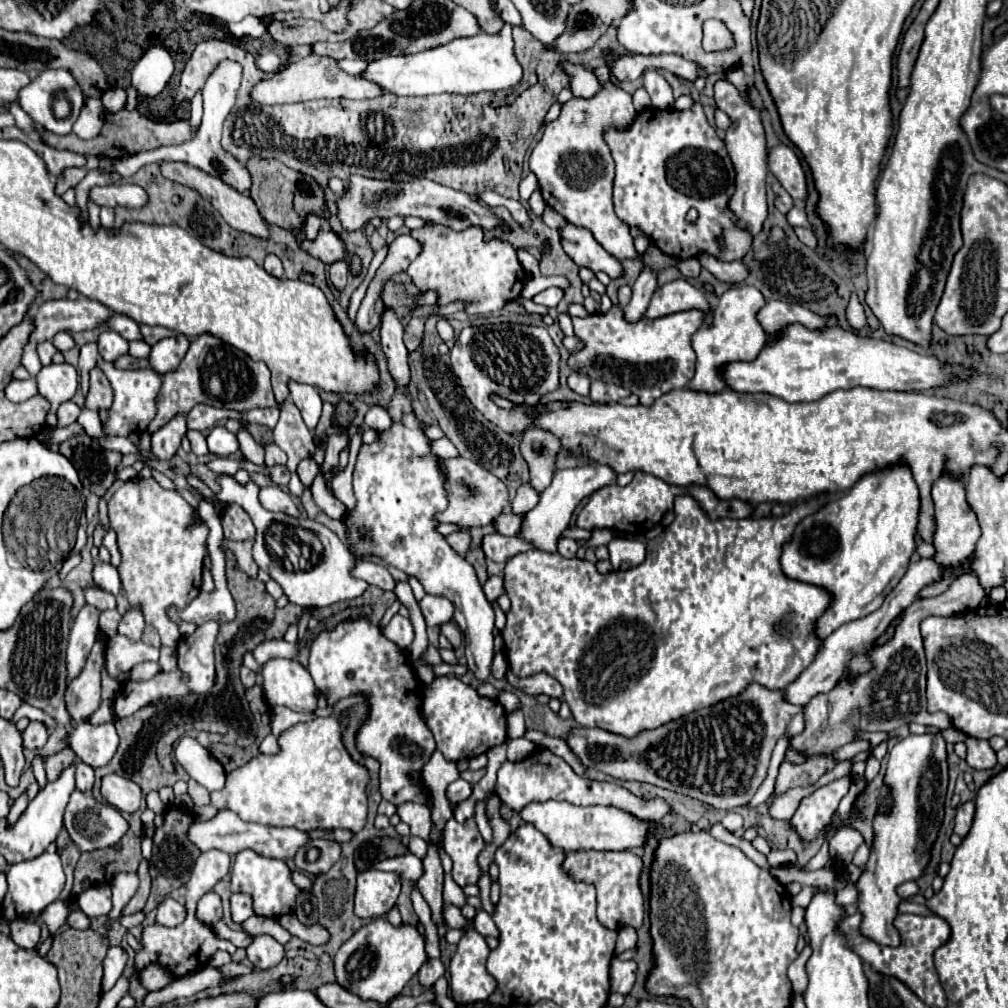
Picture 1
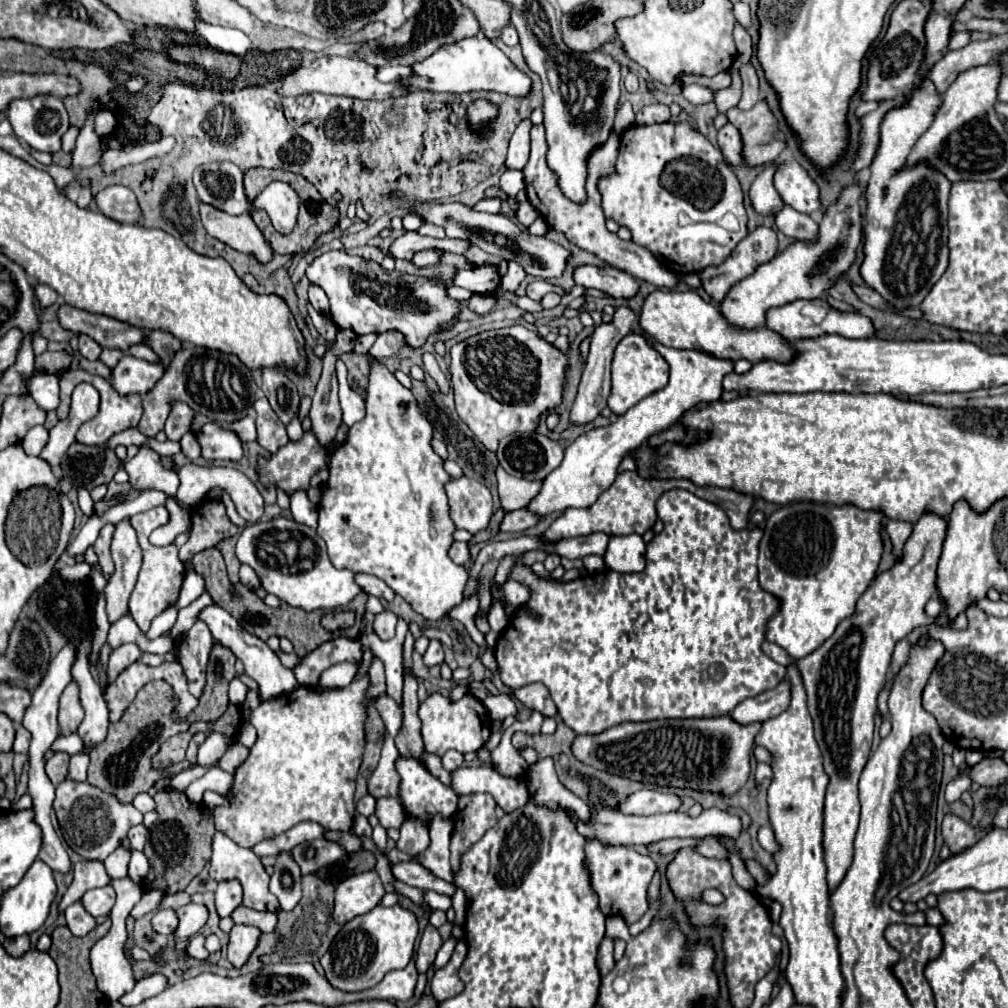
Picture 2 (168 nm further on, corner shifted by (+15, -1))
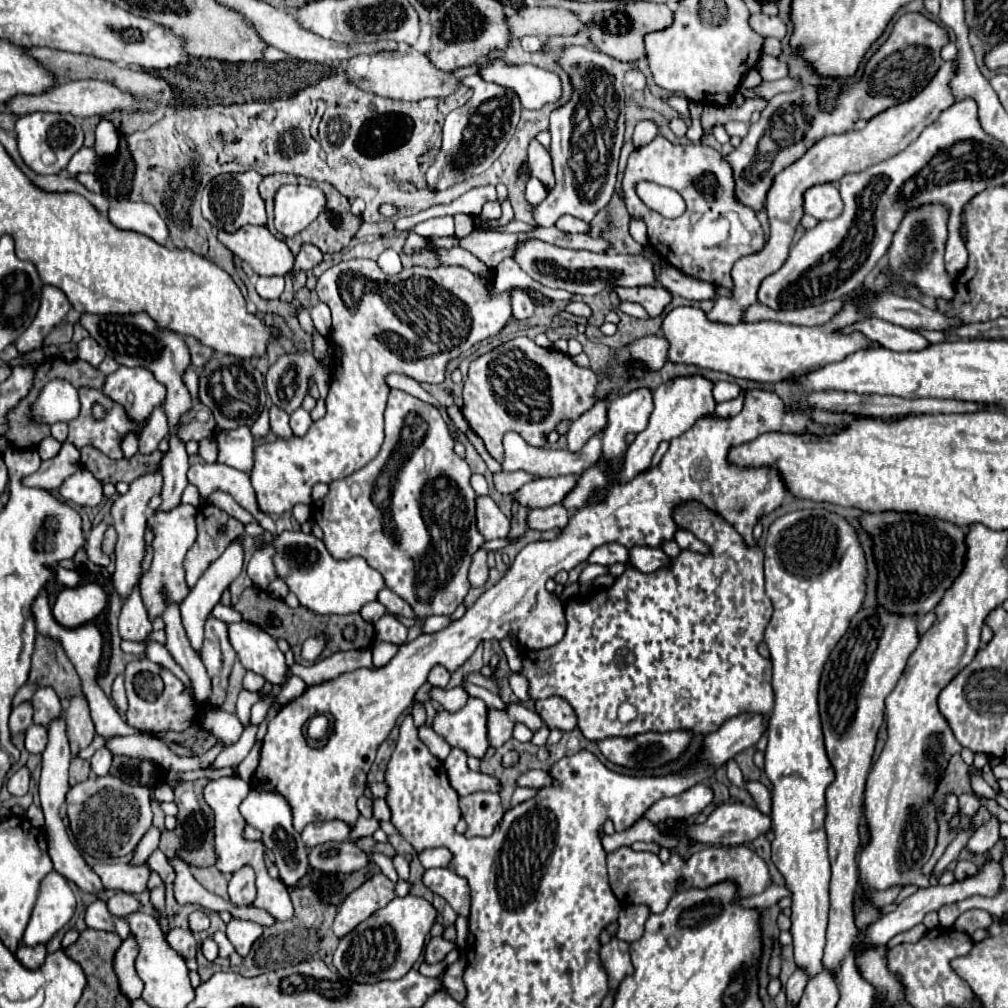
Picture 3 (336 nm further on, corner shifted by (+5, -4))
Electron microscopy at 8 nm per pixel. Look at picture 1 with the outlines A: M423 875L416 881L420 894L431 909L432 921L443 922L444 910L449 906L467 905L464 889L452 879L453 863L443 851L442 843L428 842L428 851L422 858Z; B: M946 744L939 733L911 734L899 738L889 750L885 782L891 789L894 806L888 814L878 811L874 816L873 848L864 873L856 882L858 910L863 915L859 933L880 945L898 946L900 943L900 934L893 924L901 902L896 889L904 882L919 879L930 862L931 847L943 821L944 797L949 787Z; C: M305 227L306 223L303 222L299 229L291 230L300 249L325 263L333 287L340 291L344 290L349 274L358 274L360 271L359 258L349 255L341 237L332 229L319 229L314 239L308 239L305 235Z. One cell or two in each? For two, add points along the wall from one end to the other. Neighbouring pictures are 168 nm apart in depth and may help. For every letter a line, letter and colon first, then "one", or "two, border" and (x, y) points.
A: two, border (441, 847), (438, 851), (443, 869), (443, 910)
B: one
C: two, border (328, 266), (336, 260), (345, 259), (348, 262), (350, 272)

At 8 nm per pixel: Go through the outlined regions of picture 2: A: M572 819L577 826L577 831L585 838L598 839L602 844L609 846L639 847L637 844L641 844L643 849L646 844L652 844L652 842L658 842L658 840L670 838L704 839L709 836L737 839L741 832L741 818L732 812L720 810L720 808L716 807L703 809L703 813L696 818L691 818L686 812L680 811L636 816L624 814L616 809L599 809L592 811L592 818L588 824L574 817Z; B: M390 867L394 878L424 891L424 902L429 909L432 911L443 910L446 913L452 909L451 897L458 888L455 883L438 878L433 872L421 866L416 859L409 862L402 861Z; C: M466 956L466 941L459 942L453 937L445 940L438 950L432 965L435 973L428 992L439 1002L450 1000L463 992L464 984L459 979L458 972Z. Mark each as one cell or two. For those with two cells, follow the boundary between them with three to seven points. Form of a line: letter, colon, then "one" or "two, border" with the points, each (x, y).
A: one
B: two, border (424, 891), (430, 889), (450, 897)
C: two, border (457, 941), (449, 959), (435, 971)

